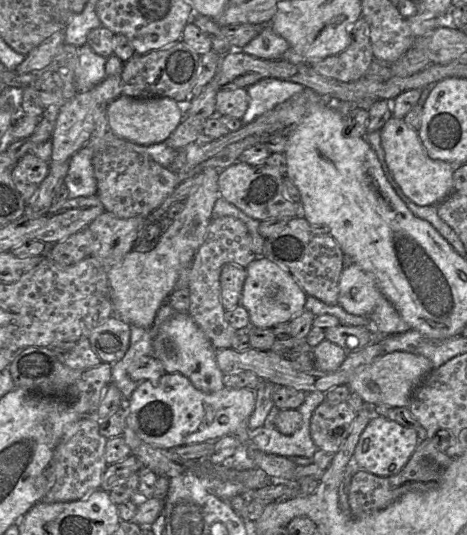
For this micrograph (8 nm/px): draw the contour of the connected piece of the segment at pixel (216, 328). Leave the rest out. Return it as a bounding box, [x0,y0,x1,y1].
[188,216,256,350]

